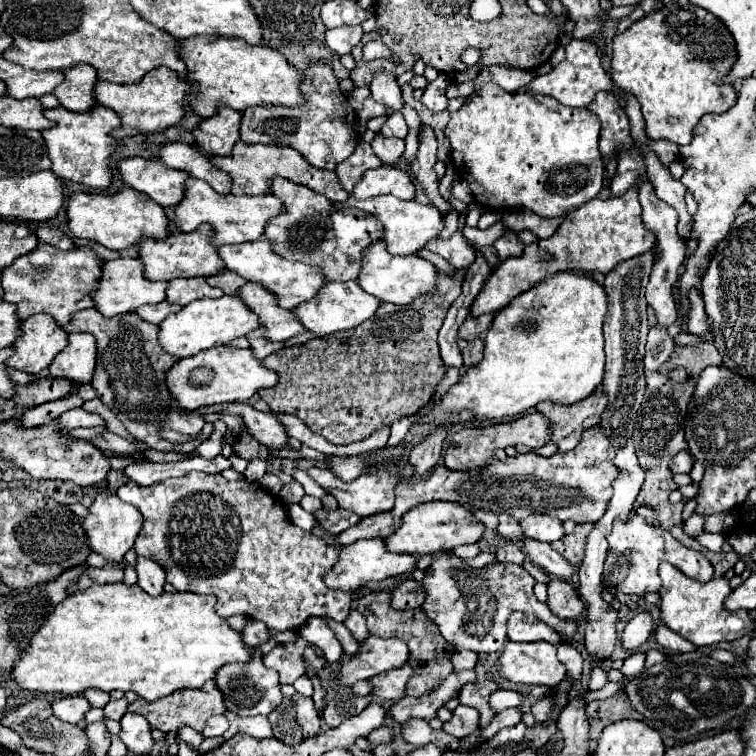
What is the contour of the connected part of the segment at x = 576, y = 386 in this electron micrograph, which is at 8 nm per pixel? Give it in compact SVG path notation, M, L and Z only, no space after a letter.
M572 271L556 273L534 289L522 293L522 297L514 297L506 309L496 313L490 329L486 331L484 339L484 359L464 371L456 385L452 385L438 401L438 405L446 413L460 413L470 409L474 419L484 423L498 423L502 417L516 417L534 409L540 401L554 401L554 403L576 403L592 395L604 379L604 325L606 315L606 291L604 287L588 275L578 275Z

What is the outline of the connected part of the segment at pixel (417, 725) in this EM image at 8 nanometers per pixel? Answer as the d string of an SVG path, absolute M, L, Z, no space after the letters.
M410 719L406 721L402 727L402 737L406 743L414 745L414 747L424 747L428 743L436 743L440 745L442 751L446 749L456 749L458 747L458 739L454 739L452 735L446 735L444 731L434 731L426 721L422 719Z

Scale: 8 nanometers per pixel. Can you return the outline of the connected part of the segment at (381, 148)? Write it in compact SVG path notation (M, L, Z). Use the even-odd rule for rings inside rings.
M376 135L372 141L372 149L384 165L396 165L396 161L404 153L404 139L394 139L394 137L388 139L388 137Z

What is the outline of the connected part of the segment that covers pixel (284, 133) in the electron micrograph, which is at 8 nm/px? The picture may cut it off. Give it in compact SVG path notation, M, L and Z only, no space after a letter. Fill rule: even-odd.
M310 63L310 69L302 75L302 95L304 95L304 105L298 107L248 107L244 111L242 127L240 127L240 137L246 143L264 143L264 145L286 145L296 149L310 165L318 169L334 169L340 161L348 159L356 145L358 145L358 131L354 129L356 125L356 113L350 107L346 95L338 87L338 79L332 73L332 69L324 63Z

